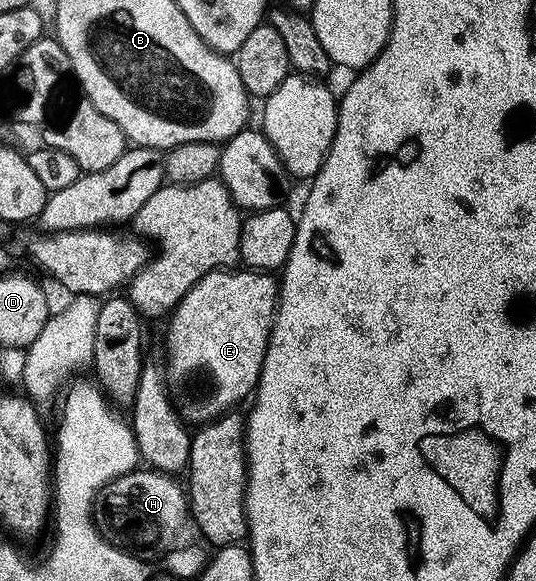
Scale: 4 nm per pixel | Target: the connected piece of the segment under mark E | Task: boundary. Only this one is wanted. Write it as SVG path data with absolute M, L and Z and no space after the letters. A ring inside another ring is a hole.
M220 269L211 271L201 277L185 293L183 300L170 312L171 324L167 327L167 355L165 354L165 386L171 396L171 401L179 412L180 419L188 425L206 425L228 414L243 398L250 396L259 386L259 374L265 361L265 349L271 336L271 326L275 323L275 307L279 303L279 279L274 274L250 269Z

